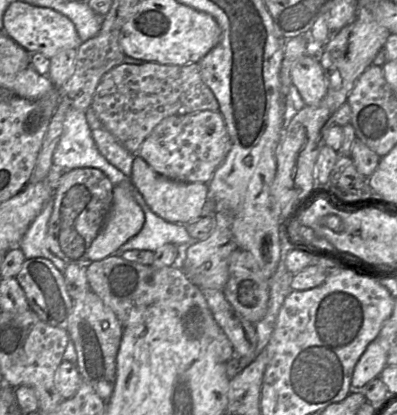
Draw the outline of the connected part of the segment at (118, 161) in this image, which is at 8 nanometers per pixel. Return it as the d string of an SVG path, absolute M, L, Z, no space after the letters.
M91 106L86 119L100 153L128 178L131 177L135 154L130 153L102 124Z

